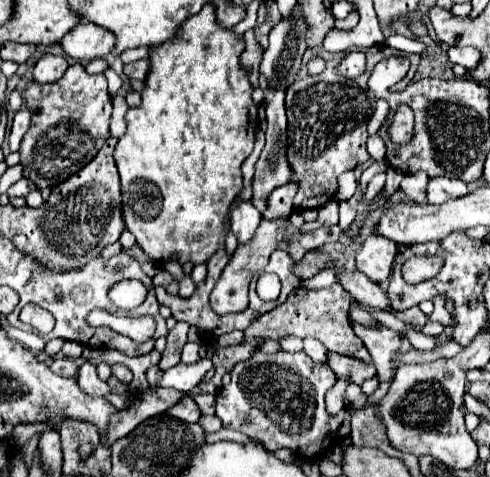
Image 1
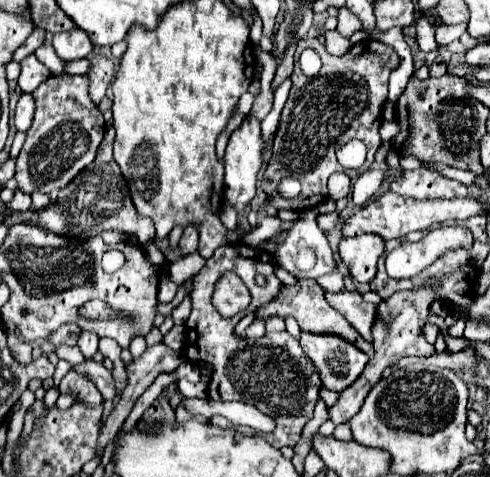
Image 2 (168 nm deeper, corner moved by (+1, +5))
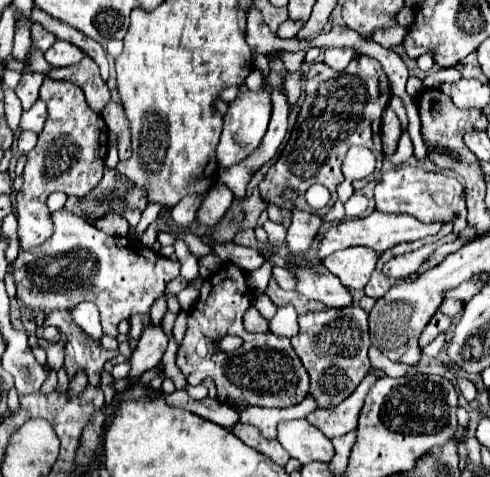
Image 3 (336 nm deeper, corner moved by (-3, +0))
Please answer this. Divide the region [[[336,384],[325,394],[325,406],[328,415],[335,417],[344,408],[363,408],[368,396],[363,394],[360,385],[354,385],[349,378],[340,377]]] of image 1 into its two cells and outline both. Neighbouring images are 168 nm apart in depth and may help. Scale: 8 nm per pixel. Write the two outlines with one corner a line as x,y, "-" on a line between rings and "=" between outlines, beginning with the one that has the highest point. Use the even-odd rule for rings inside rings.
340,377
335,383
336,384
327,391
324,398
327,414
332,417
338,415
338,413
345,408
343,395
345,395
344,393
347,391
347,387
352,384
350,379
346,377
=
351,384
347,387
343,395
343,401
345,401
345,408
352,407
353,409
359,410
363,408
364,403
368,400
368,396
363,394
360,385

